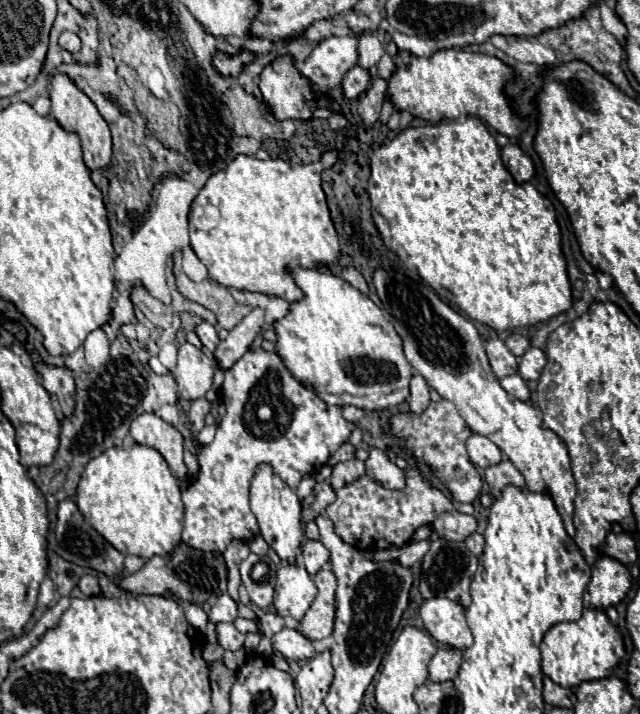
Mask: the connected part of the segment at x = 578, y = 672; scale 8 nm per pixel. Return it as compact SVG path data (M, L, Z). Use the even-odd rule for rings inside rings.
M585 608L577 622L559 622L551 626L541 642L541 668L553 682L561 684L563 688L575 688L585 680L601 680L611 676L623 656L623 636L603 610L593 608Z

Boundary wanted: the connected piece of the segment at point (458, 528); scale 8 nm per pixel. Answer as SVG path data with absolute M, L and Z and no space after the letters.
M453 510L453 512L441 514L433 522L433 530L439 534L439 538L445 538L445 540L465 540L469 534L477 530L477 520L473 516Z

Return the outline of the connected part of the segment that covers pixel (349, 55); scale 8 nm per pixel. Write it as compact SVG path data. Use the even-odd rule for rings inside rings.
M355 34L325 38L315 46L309 62L319 68L333 86L338 86L347 70L357 66L357 44L359 38Z

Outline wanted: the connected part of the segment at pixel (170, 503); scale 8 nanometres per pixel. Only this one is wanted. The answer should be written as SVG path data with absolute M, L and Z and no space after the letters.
M149 446L109 448L93 458L77 486L77 508L85 522L123 556L167 556L181 542L185 510L181 490L163 456Z

